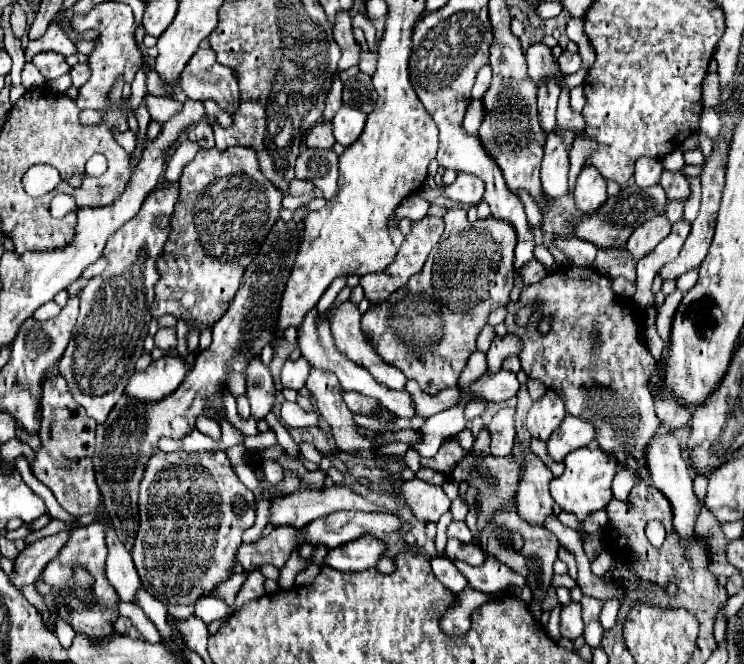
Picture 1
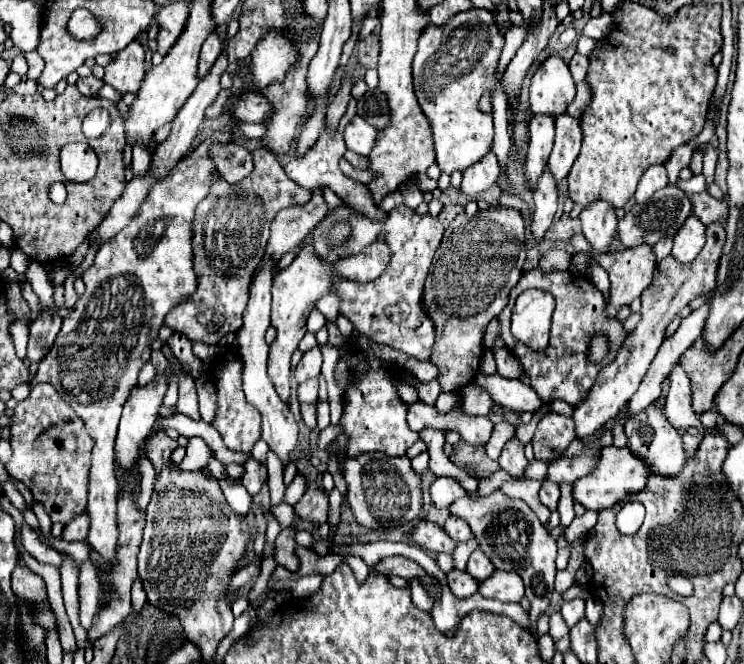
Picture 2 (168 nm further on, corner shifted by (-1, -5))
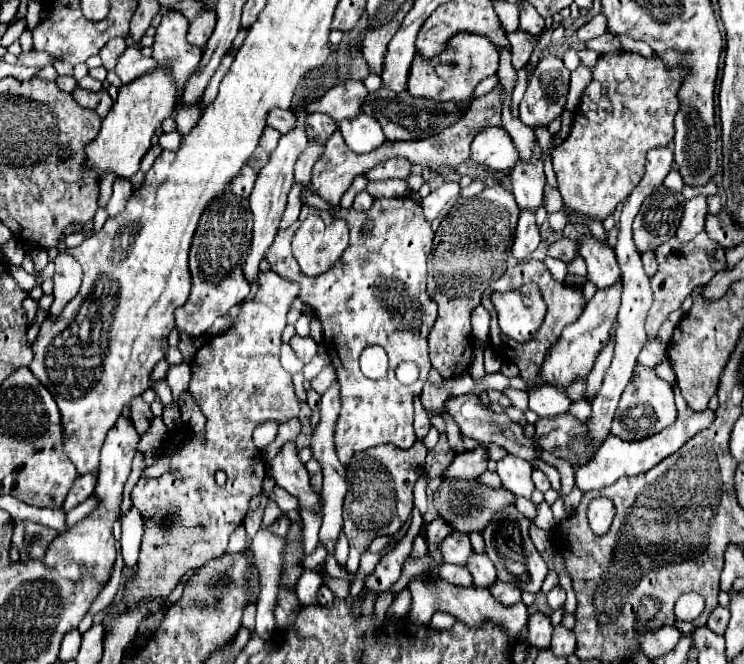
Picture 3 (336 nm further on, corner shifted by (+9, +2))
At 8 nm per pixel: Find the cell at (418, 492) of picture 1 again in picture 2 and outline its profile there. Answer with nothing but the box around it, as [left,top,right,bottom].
[430,477,466,509]

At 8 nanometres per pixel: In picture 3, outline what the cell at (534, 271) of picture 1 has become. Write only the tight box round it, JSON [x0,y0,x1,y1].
[548,238,578,262]

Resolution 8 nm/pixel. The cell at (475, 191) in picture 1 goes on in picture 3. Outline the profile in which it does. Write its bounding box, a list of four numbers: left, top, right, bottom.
[472,126,518,170]

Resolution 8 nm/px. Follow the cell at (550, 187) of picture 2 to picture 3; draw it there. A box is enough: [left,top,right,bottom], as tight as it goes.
[512,210,540,260]

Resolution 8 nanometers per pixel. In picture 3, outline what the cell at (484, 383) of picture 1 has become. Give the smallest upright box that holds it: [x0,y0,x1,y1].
[530,388,572,416]

